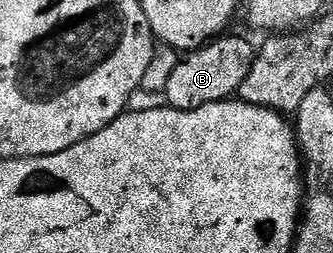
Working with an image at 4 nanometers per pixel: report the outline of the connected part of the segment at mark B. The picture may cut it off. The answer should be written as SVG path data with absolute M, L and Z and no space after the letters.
M220 35L199 49L192 49L179 60L177 67L173 67L173 75L169 75L165 90L166 104L170 108L196 109L234 98L238 94L241 83L245 83L245 75L249 75L253 67L257 49L243 37L227 36Z

